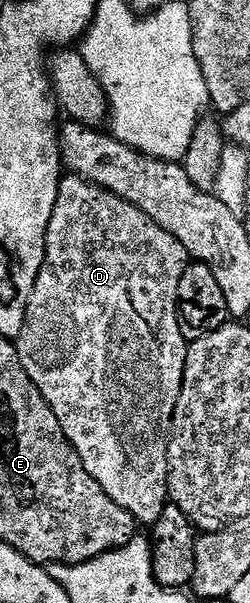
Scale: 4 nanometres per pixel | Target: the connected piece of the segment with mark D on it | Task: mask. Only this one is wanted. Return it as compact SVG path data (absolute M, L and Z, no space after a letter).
M63 177L56 196L56 208L52 212L52 220L48 224L46 233L46 259L40 268L36 284L32 288L32 296L28 300L24 328L16 339L18 355L24 372L28 372L30 379L38 385L38 391L52 408L56 420L60 420L60 428L64 436L73 444L88 476L92 476L92 480L96 480L96 484L104 488L108 497L116 500L116 504L120 504L120 508L127 510L138 524L153 523L163 508L168 505L170 496L168 444L174 421L174 409L178 403L182 377L186 371L188 349L186 337L180 332L178 323L178 289L180 280L191 261L190 253L184 248L184 244L180 244L180 240L172 236L172 232L160 228L156 220L152 220L140 208L136 208L136 204L128 204L128 200L92 184L86 178Z

